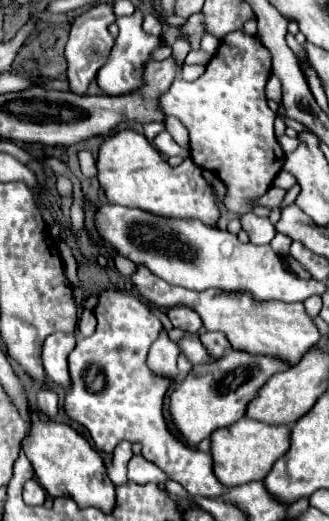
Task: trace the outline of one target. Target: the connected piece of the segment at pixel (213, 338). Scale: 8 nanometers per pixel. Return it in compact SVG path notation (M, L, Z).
M207 332L201 336L201 342L209 350L209 354L215 358L221 358L227 352L231 352L231 344L227 336L223 336L223 332Z

